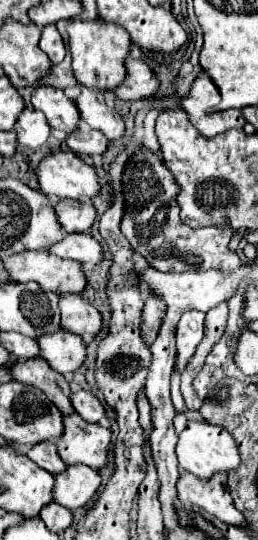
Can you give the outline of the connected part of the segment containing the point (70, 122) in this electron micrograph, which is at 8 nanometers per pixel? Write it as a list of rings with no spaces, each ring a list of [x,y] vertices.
[[[37,86],[31,94],[31,104],[41,110],[53,130],[65,130],[67,134],[79,128],[79,112],[71,98],[63,90],[53,86]]]

